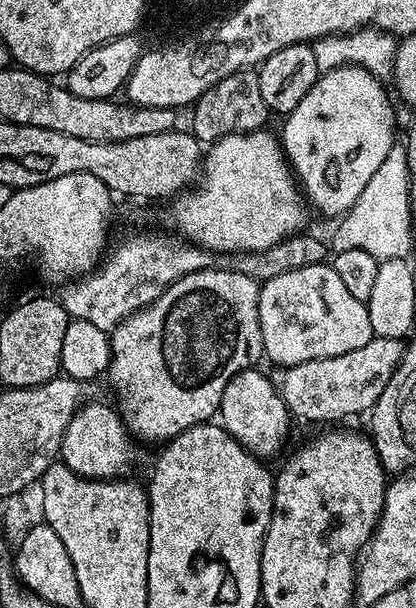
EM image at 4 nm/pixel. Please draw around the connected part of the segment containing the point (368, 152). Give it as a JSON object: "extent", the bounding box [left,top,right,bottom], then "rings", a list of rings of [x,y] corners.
{"extent":[281,66,397,216],"rings":[[[338,66],[332,70],[325,70],[320,73],[319,79],[313,84],[313,88],[309,88],[309,92],[305,92],[301,104],[297,104],[297,108],[293,108],[293,112],[282,119],[283,134],[281,133],[281,145],[283,152],[287,155],[287,160],[291,163],[292,170],[295,171],[295,177],[305,195],[306,201],[312,207],[315,205],[323,214],[343,216],[347,211],[351,210],[369,180],[372,179],[373,172],[377,172],[377,168],[384,163],[385,156],[388,155],[391,146],[397,142],[397,136],[395,136],[395,106],[391,103],[392,95],[389,93],[389,90],[389,95],[387,95],[387,90],[383,86],[386,85],[377,76],[373,76],[360,66]]]}

